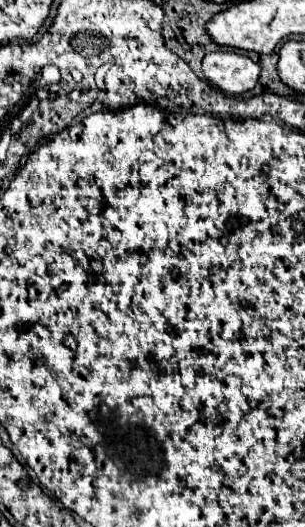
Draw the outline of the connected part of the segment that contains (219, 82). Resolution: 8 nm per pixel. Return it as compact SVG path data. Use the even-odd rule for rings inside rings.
M213 51L203 57L203 73L217 89L229 95L251 91L258 83L261 67L247 55L233 51Z

